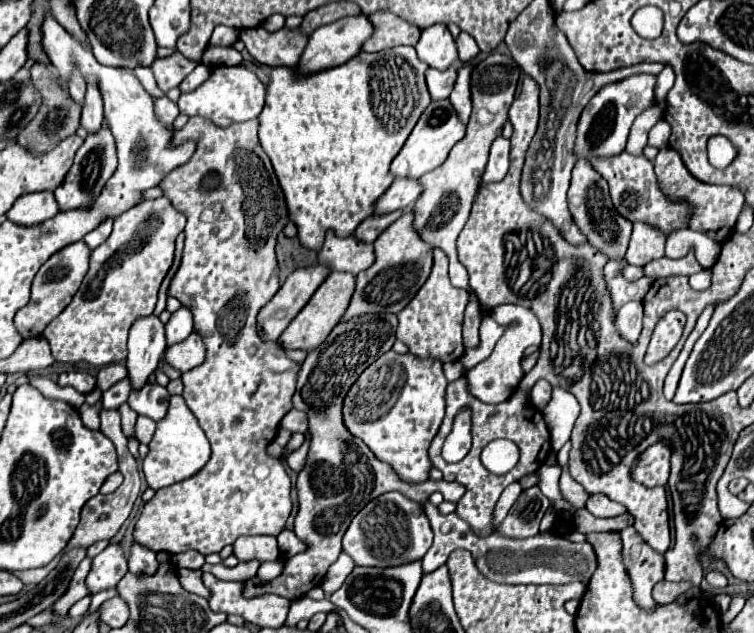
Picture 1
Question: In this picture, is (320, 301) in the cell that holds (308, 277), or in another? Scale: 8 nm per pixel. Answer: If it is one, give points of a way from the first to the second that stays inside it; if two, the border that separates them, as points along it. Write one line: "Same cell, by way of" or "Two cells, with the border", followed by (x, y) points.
Two cells, with the border (289, 325), (292, 319), (304, 308), (304, 305), (308, 303), (316, 289), (324, 282), (329, 271)

